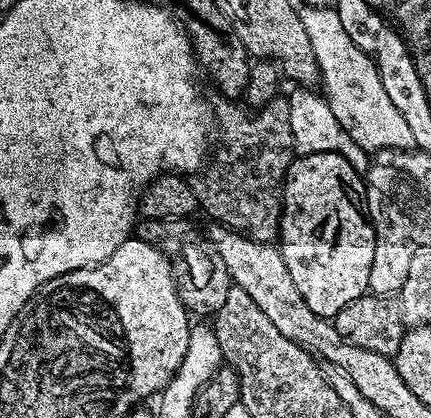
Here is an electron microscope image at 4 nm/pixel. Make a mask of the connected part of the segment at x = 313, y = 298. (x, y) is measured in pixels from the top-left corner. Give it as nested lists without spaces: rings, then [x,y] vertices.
[[[315,152],[310,155],[297,155],[293,164],[289,166],[289,172],[285,174],[285,190],[281,204],[281,230],[279,232],[281,255],[285,259],[291,278],[295,280],[295,285],[299,285],[299,293],[303,293],[303,301],[309,306],[311,313],[319,313],[327,320],[332,320],[339,313],[339,309],[351,305],[351,301],[355,301],[359,296],[369,291],[371,261],[375,261],[375,229],[372,219],[363,210],[364,197],[365,181],[362,172],[357,171],[351,165],[351,161],[339,152]]]

